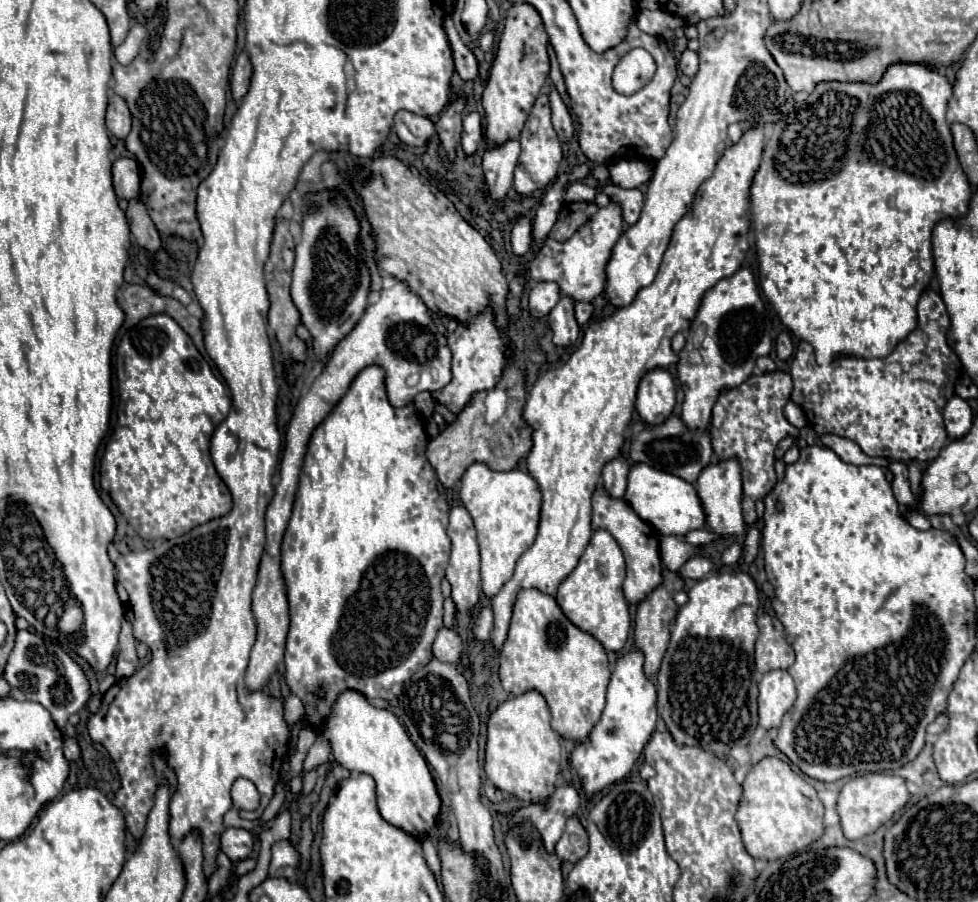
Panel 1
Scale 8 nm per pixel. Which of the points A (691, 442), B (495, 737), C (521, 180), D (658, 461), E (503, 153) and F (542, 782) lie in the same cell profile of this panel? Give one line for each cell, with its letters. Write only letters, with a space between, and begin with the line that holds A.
A D
B F
C
E

